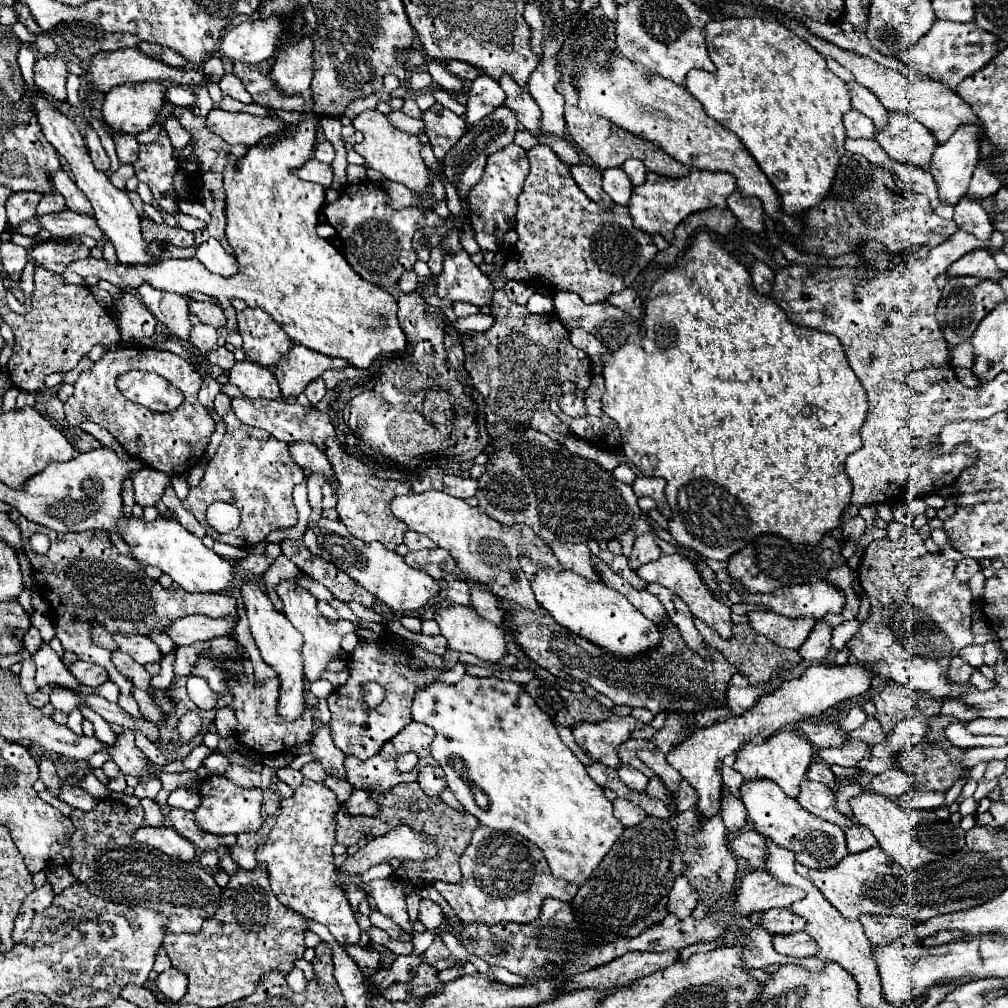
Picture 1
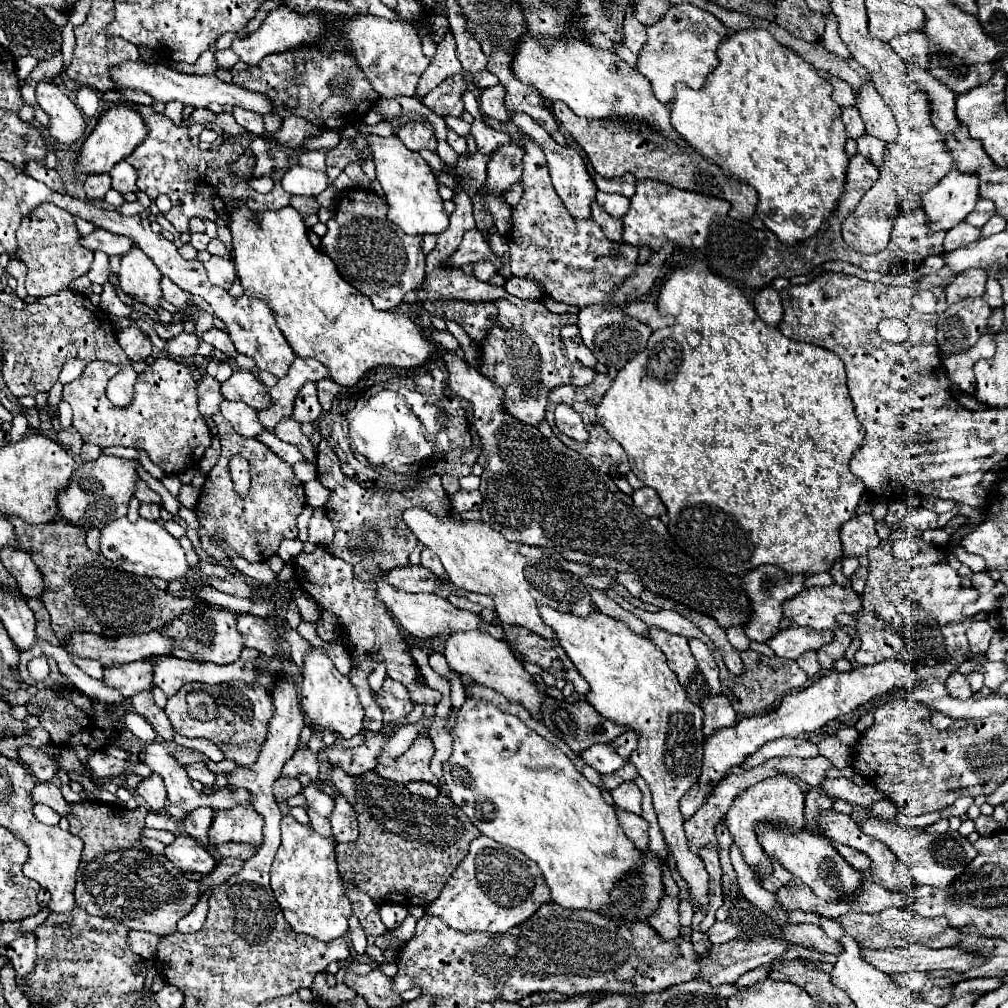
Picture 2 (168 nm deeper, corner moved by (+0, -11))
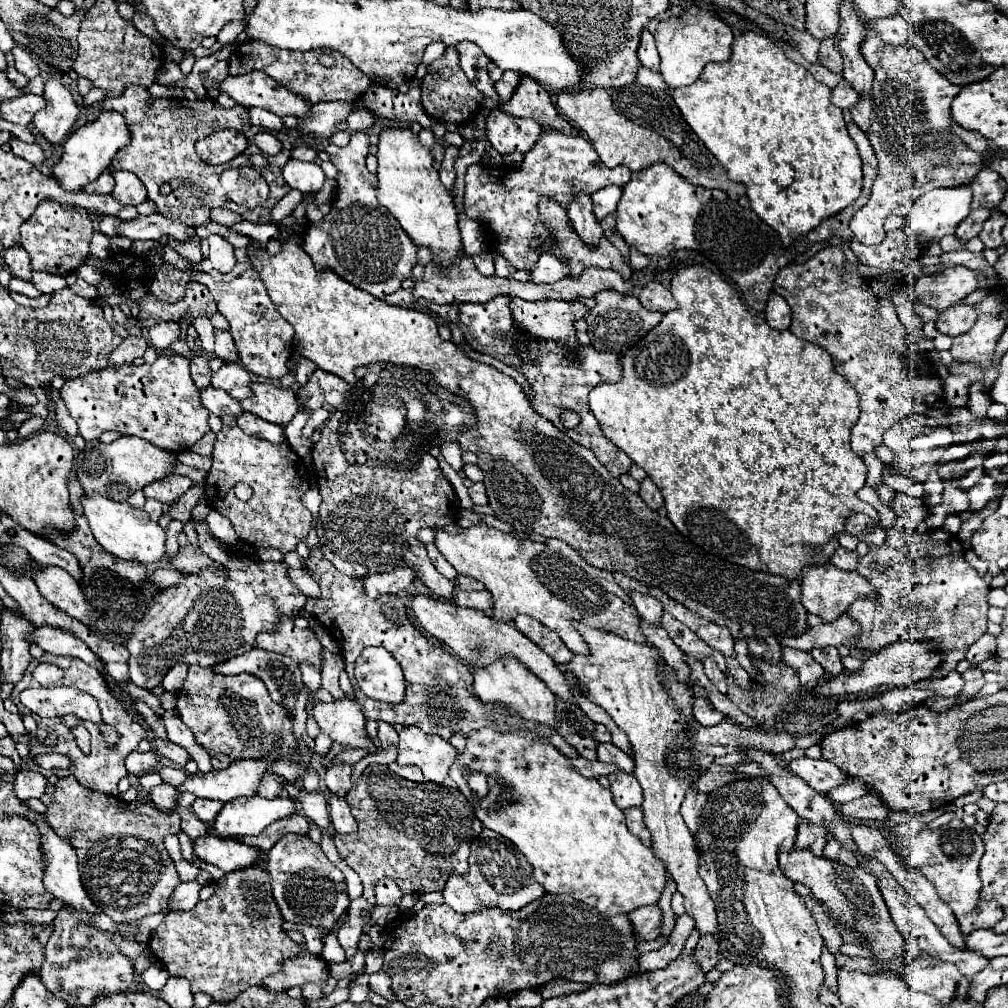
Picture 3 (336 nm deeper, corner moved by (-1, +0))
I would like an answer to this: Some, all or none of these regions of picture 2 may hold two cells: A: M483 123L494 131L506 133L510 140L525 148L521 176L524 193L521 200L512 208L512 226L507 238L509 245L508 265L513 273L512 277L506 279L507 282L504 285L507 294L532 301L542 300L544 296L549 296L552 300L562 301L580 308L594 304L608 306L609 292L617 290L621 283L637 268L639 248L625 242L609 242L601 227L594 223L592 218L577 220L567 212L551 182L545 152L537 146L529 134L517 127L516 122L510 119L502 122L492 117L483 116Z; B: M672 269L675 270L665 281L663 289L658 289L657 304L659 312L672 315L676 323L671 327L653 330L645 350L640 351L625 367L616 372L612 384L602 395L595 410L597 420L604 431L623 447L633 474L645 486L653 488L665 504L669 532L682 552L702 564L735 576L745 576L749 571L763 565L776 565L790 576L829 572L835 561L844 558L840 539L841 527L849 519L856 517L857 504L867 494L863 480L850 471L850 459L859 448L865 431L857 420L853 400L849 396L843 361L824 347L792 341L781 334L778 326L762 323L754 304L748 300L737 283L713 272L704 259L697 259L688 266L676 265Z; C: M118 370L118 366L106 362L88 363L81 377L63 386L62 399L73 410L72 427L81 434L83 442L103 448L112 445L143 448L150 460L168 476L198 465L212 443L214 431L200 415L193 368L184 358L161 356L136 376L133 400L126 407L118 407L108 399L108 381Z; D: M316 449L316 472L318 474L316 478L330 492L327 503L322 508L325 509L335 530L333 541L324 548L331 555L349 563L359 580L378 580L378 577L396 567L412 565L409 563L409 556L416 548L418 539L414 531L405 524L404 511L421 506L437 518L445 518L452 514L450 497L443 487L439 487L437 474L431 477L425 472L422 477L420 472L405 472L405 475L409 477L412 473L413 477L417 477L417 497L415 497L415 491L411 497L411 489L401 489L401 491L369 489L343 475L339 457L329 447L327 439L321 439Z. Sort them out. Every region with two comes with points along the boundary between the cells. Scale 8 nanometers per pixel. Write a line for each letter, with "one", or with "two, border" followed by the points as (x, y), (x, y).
A: two, border (513, 276), (535, 278), (542, 284), (544, 295)
B: one
C: one
D: one

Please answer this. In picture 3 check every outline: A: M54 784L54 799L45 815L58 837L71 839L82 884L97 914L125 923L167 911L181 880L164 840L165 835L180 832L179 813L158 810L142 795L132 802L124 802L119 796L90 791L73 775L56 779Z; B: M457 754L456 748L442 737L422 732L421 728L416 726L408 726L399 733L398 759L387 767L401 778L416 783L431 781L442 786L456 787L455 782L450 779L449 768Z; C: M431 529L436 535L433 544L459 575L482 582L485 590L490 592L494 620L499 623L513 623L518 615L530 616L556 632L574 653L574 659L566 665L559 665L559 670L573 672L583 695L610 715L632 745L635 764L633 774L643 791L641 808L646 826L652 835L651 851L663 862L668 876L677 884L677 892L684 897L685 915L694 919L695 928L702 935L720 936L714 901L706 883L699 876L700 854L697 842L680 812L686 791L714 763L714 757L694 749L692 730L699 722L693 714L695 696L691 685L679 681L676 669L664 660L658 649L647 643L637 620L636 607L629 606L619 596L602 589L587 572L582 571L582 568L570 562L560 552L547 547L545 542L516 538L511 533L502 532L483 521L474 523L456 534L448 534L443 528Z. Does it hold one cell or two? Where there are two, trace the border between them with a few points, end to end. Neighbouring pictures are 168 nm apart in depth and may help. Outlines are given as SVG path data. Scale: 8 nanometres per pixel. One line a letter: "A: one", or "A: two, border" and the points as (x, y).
A: one
B: two, border (395, 763), (415, 765), (421, 771), (425, 780)
C: two, border (646, 643), (575, 619), (572, 625), (588, 648), (585, 653), (575, 655)

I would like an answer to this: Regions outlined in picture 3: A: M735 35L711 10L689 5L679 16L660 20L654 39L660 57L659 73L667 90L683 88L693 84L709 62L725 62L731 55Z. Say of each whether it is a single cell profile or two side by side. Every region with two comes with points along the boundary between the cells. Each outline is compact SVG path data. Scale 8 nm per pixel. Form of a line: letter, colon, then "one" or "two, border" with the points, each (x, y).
A: one

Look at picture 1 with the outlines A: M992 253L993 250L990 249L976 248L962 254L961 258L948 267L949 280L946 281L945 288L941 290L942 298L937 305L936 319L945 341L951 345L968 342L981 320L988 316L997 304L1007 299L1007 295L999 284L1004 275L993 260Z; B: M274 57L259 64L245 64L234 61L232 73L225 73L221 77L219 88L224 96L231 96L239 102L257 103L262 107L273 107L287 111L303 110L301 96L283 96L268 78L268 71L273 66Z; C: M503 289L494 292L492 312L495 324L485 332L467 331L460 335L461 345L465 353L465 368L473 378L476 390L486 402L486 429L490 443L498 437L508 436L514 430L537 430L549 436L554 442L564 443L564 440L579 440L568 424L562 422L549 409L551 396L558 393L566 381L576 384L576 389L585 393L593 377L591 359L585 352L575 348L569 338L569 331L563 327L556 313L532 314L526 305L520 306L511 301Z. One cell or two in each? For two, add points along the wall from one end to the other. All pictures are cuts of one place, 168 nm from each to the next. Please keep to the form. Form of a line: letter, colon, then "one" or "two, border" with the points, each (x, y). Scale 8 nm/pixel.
A: two, border (948, 277), (974, 275), (998, 281)
B: two, border (232, 73), (236, 75), (253, 101)
C: one

